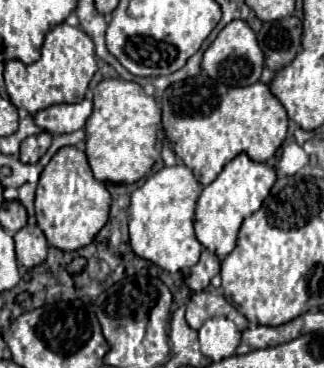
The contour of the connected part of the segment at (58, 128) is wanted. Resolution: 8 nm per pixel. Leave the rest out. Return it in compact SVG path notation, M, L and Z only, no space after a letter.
M83 99L73 105L51 105L33 115L35 125L49 133L73 133L81 129L91 115L91 101Z

